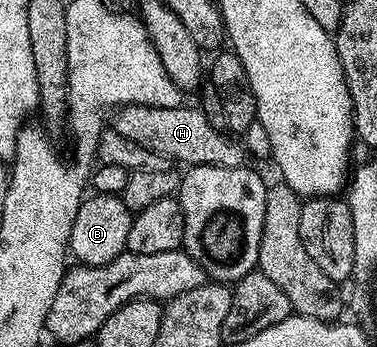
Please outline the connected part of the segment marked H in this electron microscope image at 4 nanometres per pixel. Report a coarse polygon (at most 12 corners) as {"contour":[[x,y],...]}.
{"contour":[[197,106],[117,108],[112,130],[187,168],[247,166]]}

